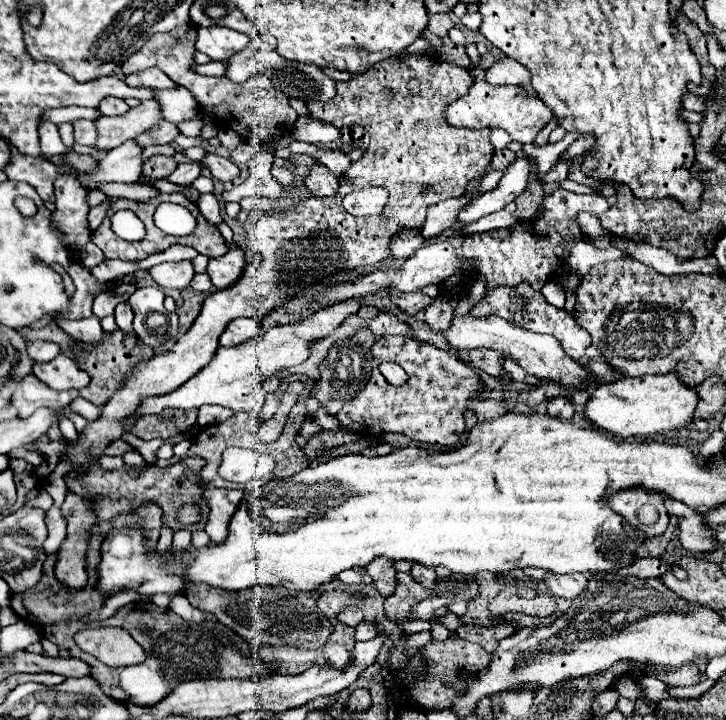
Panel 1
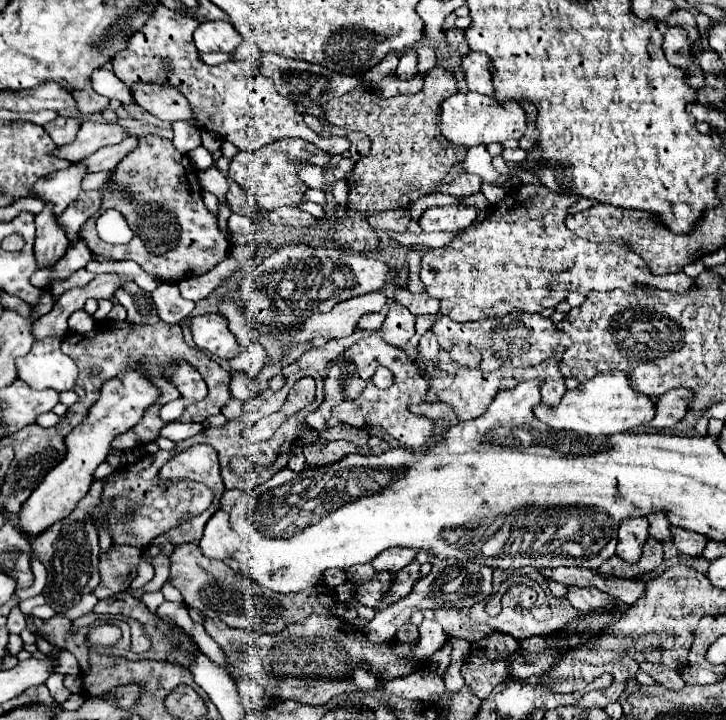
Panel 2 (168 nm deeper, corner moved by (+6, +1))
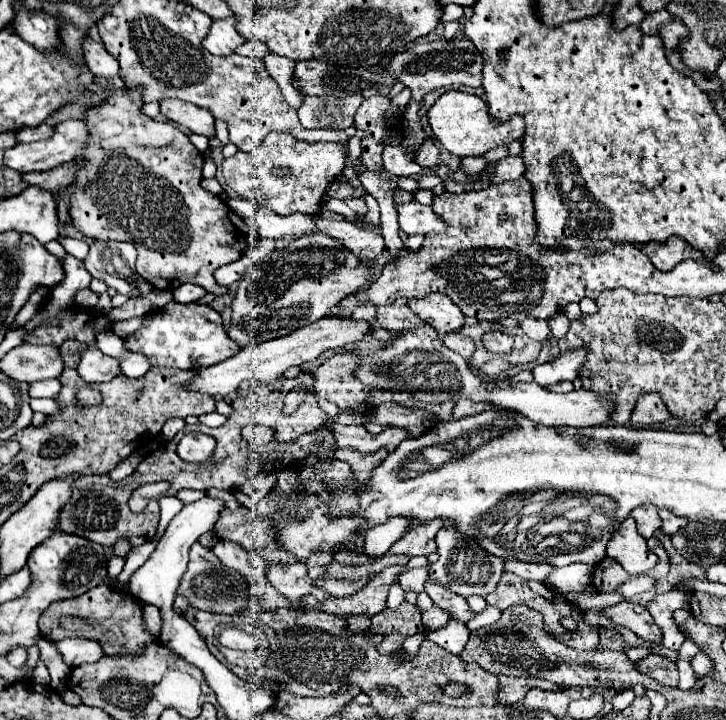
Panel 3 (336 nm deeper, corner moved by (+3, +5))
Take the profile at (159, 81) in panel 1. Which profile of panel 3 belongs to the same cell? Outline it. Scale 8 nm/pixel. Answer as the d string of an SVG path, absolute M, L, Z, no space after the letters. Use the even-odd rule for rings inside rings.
M164 99L160 103L160 111L162 111L162 115L180 123L182 127L186 127L192 133L214 137L212 115L210 115L210 111L206 111L198 105L192 105L192 103L180 101L180 99Z

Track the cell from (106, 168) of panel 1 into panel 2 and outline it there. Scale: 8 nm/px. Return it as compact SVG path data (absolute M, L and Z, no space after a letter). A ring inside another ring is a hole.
M79 161L67 169L47 175L47 179L41 179L39 187L35 187L35 191L39 191L39 195L43 195L45 203L55 205L53 207L55 215L61 215L61 211L79 195L83 179L87 175L89 175L87 165Z

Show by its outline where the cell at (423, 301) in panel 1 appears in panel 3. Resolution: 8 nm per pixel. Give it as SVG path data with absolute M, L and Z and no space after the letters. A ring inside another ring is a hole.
M428 295L426 299L408 301L410 309L428 325L432 325L440 335L458 331L464 327L462 311L446 299L446 295Z

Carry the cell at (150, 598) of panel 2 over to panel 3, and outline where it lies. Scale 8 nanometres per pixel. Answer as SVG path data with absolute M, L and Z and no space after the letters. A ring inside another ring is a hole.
M146 605L144 609L144 627L150 635L154 635L158 639L161 633L162 619L159 609L156 609L154 605Z

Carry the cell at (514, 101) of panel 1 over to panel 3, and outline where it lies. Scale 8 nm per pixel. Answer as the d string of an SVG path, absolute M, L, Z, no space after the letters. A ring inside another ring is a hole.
M446 91L438 97L438 101L428 109L428 123L432 127L432 133L438 143L446 151L458 157L466 155L482 155L490 149L496 149L500 145L508 145L524 135L524 123L522 117L514 117L508 123L492 123L484 99L478 95L462 93L462 91Z

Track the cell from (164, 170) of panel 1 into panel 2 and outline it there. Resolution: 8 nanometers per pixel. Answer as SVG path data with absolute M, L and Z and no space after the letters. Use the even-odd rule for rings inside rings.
M145 135L145 137L141 137L139 139L139 147L133 153L129 153L117 165L117 169L113 171L111 177L117 183L137 183L137 193L133 195L133 199L125 199L119 193L105 193L99 211L105 211L105 209L119 209L119 211L123 211L123 215L131 223L131 229L135 231L135 237L127 245L109 245L109 243L103 243L99 239L97 231L95 231L95 221L99 217L99 213L95 213L81 227L81 237L87 241L87 247L91 249L93 255L101 255L105 259L115 259L115 261L131 259L131 261L139 263L141 269L145 269L153 277L175 281L175 283L181 281L181 279L185 279L189 271L193 271L195 275L203 275L203 271L211 271L217 263L221 263L227 257L227 253L231 249L229 237L225 237L223 233L219 233L217 219L203 205L201 185L197 181L197 169L189 161L187 155L179 153L173 147L173 143L169 139L163 139L163 137L157 137L157 135Z

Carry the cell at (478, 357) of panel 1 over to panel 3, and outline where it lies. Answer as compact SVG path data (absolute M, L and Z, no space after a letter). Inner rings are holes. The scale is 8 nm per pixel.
M448 333L448 335L444 335L444 345L448 347L448 349L452 349L454 353L458 353L458 355L462 355L466 361L472 357L472 353L476 351L476 345L474 345L474 341L470 339L470 337L466 337L466 335L462 335L462 333Z

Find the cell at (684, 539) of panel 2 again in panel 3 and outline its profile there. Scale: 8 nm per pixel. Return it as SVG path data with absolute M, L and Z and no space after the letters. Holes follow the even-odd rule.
M660 509L658 515L660 515L660 519L662 519L662 533L666 533L666 535L672 535L674 531L678 531L680 527L686 525L686 519L676 517L674 513L670 513L670 511L666 511L666 509Z

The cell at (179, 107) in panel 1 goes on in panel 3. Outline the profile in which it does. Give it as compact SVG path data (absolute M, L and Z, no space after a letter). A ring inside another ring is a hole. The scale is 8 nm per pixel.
M90 35L84 37L84 43L82 43L82 55L84 55L84 61L88 65L88 69L96 75L96 77L102 77L102 79L112 79L118 75L118 61L106 51L104 43L98 43L94 41Z

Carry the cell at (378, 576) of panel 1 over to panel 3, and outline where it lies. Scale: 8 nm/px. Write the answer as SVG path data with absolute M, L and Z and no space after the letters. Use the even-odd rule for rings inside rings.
M442 517L438 519L430 519L414 529L410 529L402 539L398 539L398 543L394 543L394 547L390 547L390 553L400 555L406 553L410 557L414 555L430 555L436 551L436 541L434 535L436 531L444 525L446 521Z

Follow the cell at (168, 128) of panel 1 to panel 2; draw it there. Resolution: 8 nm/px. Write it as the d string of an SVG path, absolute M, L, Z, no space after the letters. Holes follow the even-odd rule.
M129 135L123 143L117 143L117 145L99 149L95 155L87 157L85 163L91 167L91 171L115 169L115 165L117 165L125 155L129 155L137 145L139 145L139 137L137 137L137 135Z

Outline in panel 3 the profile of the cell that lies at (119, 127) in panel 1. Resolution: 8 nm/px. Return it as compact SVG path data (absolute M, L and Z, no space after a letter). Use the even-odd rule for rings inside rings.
M64 121L54 125L54 135L34 143L18 143L4 151L4 163L18 171L48 171L82 155L88 131L82 121Z

